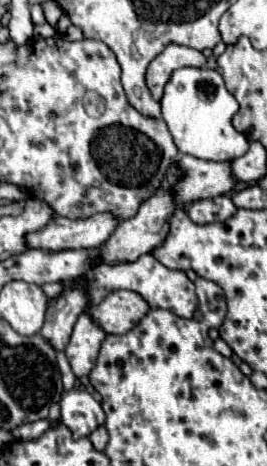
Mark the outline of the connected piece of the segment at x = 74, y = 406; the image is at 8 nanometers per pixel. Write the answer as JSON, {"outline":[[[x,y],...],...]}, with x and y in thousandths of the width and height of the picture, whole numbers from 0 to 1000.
{"outline":[[[266,835],[266,839],[251,839],[221,869],[228,869],[228,908],[251,912],[273,925],[281,938],[341,933],[363,916],[393,912],[393,882],[386,882],[378,865],[341,843],[326,843],[318,835]]]}

